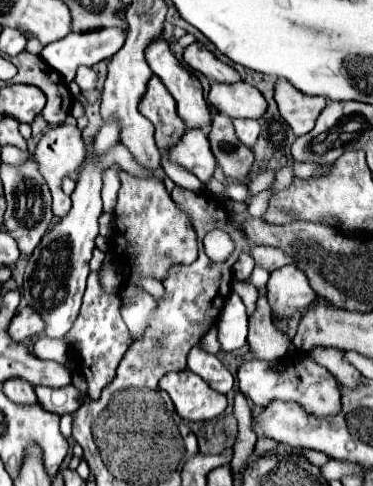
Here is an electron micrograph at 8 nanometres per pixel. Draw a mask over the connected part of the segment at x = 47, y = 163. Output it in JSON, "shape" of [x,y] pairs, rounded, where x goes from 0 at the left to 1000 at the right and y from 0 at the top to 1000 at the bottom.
{"shape":[[[158,255],[158,259],[126,267],[126,272],[115,276],[115,284],[105,288],[99,309],[94,309],[88,321],[94,321],[94,329],[105,329],[105,350],[115,354],[115,366],[126,370],[131,391],[137,391],[137,399],[142,399],[142,440],[147,440],[153,449],[169,449],[169,444],[185,436],[185,428],[190,428],[190,412],[185,412],[185,403],[169,399],[164,374],[169,374],[169,366],[185,362],[190,354],[206,354],[206,350],[217,346],[228,321],[233,321],[217,267],[212,267],[206,259],[196,259],[196,255]]]}

